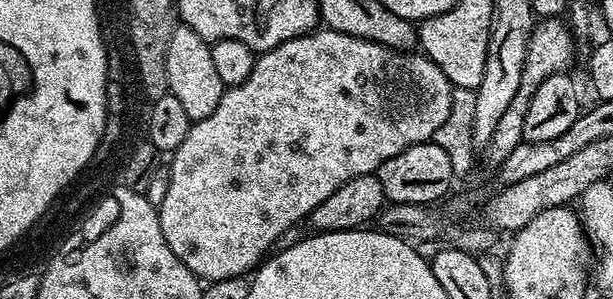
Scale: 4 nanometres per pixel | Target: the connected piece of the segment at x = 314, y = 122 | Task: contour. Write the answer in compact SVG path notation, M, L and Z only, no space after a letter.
M317 28L309 33L300 34L296 38L278 44L272 50L263 51L254 64L254 72L242 80L242 84L229 86L224 91L222 100L218 100L218 108L206 116L206 120L198 120L189 125L186 140L171 151L172 166L167 167L168 187L166 200L158 207L162 236L166 236L166 244L170 244L170 252L196 273L196 277L208 282L217 282L227 278L239 278L255 271L260 263L269 257L270 251L279 243L282 232L299 227L300 221L307 219L330 196L338 192L342 184L354 180L358 176L375 174L378 167L387 158L398 156L406 148L419 142L433 141L436 131L442 127L450 116L453 85L438 68L422 52L395 50L370 40L362 40L358 36L343 34L340 30Z

